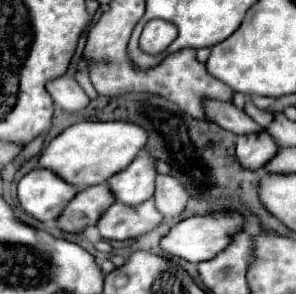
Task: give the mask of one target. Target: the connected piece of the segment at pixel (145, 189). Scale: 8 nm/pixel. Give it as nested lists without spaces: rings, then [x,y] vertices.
[[[140,155],[124,171],[108,179],[116,201],[136,207],[154,195],[156,183],[156,159],[152,155]]]

